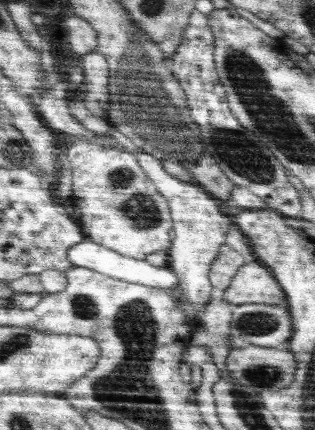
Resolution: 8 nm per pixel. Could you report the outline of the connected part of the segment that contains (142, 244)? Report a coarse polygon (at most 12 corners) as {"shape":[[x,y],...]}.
{"shape":[[72,140],[84,237],[136,260],[171,248],[136,153]]}

